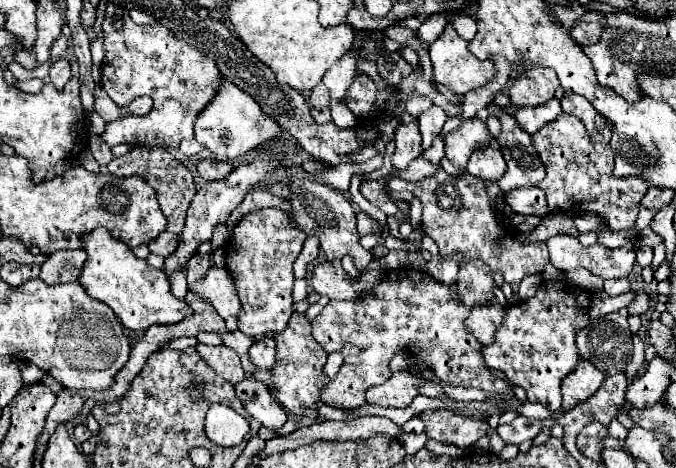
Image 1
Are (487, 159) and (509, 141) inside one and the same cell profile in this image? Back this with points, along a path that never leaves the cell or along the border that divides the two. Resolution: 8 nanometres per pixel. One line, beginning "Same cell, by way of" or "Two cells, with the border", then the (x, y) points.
Two cells, with the border (497, 140), (507, 164), (507, 171), (498, 180), (498, 183)

